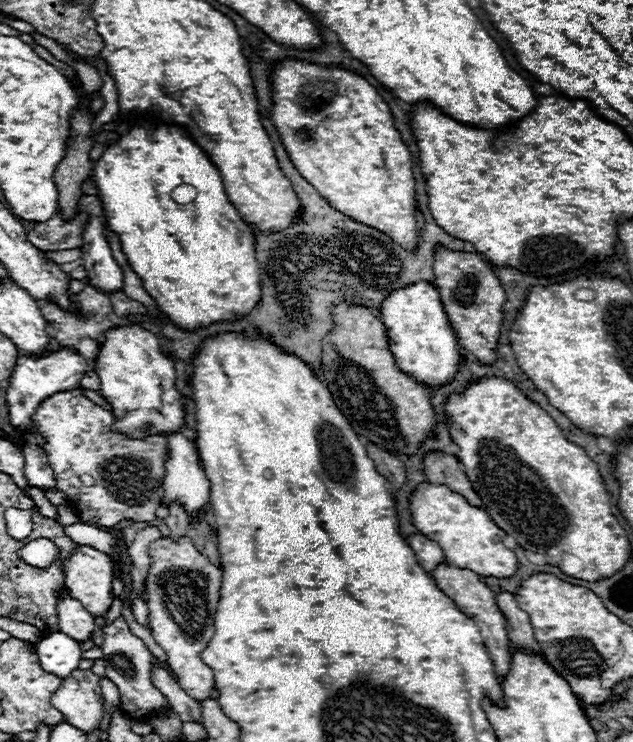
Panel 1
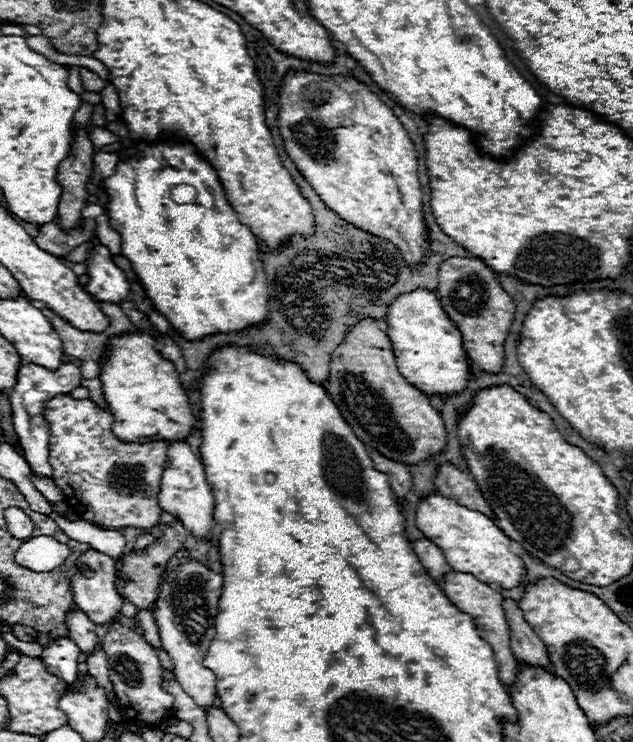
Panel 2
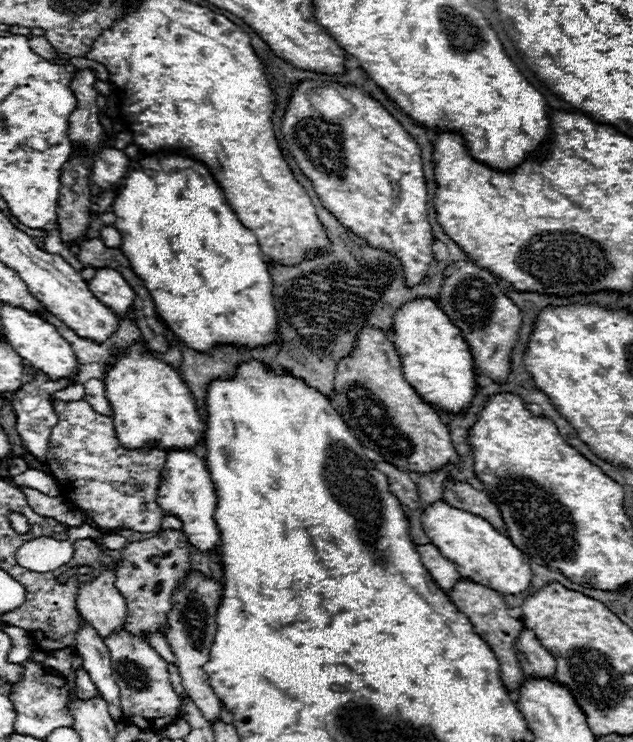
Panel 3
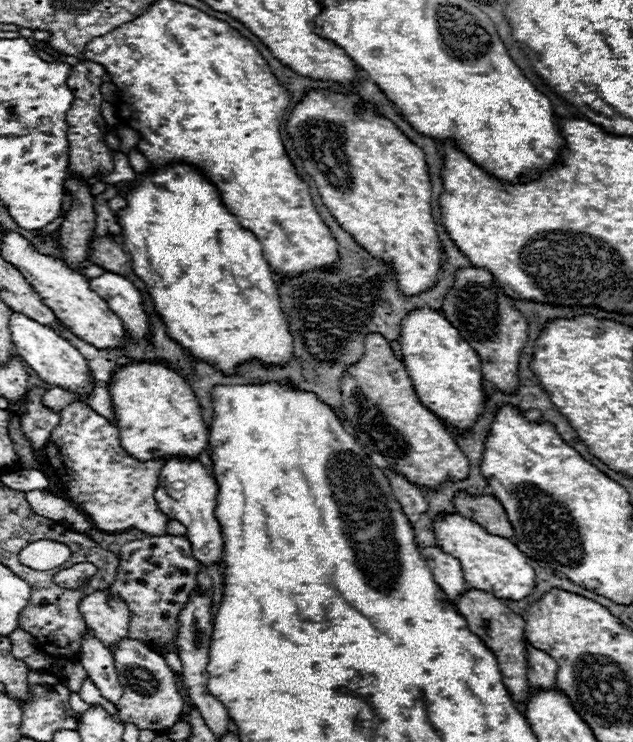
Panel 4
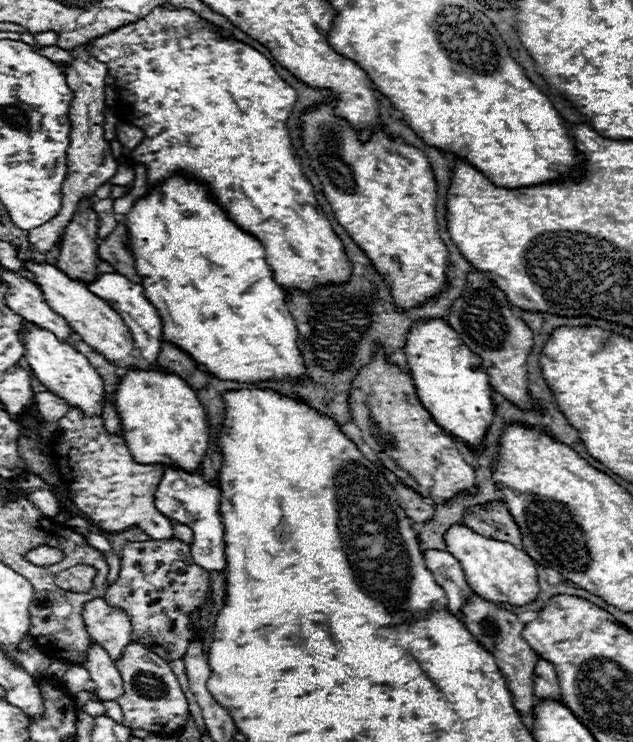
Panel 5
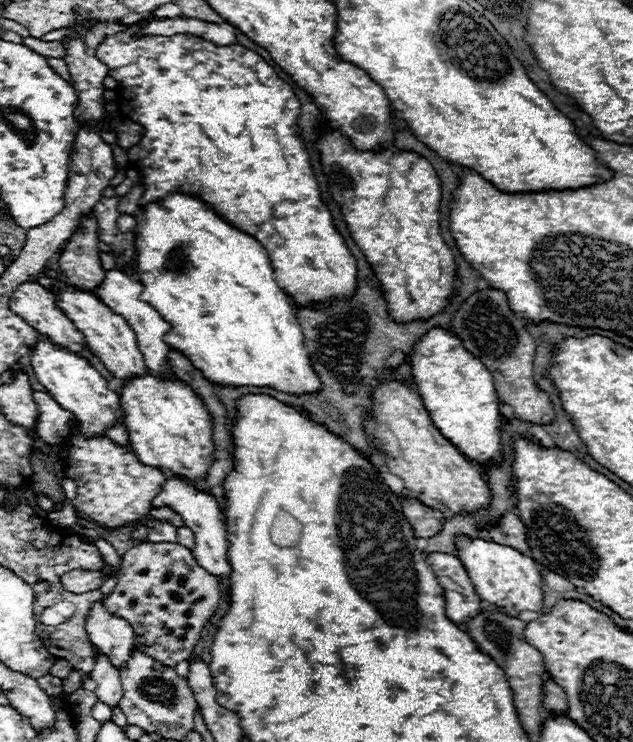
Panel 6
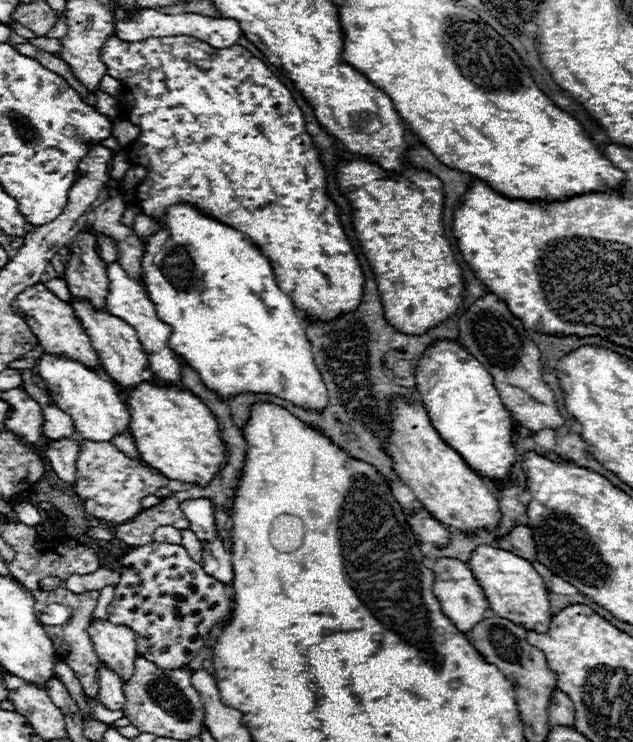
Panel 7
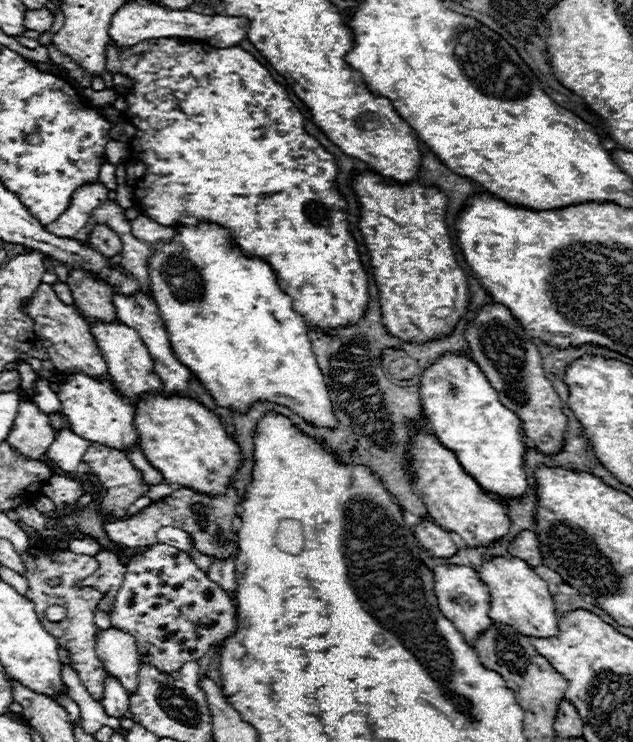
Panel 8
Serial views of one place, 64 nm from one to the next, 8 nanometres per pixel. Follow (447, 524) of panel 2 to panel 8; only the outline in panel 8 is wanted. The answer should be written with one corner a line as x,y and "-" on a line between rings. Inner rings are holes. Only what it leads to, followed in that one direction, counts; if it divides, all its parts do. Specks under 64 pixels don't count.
492,556
478,568
484,584
490,588
490,618
500,624
510,624
514,630
522,632
522,636
532,638
550,638
558,636
558,614
554,608
552,592
548,584
520,558
502,558

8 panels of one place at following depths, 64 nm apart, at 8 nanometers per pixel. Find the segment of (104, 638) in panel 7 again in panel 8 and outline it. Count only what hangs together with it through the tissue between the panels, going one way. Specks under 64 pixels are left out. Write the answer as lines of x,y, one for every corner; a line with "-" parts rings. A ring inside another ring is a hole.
118,628
98,630
96,652
104,662
106,672
114,676
130,694
134,694
138,670
142,664
136,650
136,640

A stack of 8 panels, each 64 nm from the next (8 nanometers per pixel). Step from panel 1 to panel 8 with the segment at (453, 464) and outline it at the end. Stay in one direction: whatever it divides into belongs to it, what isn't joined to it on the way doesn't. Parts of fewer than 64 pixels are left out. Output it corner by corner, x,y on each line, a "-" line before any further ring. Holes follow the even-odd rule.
522,532
508,548
508,552
520,560
526,560
526,564
530,564
532,568
542,566
542,554
540,554
540,546
538,546
538,538
534,532

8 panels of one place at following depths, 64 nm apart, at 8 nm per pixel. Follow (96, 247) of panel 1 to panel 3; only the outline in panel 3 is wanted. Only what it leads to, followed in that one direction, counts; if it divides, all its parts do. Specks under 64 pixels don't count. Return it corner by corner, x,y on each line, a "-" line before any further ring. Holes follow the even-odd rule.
98,268
96,276
88,282
90,290
98,300
110,304
110,308
118,316
130,316
134,312
134,290
132,286
122,278
120,272
112,268

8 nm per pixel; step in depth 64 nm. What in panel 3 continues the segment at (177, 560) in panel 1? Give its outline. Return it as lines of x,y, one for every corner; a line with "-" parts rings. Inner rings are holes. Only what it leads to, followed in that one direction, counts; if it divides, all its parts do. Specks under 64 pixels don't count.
196,570
190,572
186,586
172,596
174,608
168,612
170,630
166,632
166,640
168,640
168,644
170,644
170,648
176,656
176,666
178,666
180,678
182,678
182,686
186,688
188,696
194,700
194,704
200,708
200,712
206,716
206,720
210,724
220,720
222,702
212,692
210,678
202,670
202,666
208,662
208,652
210,652
210,646
212,646
212,640
214,640
214,634
216,634
216,620
214,618
216,618
220,594
222,594
222,586
216,580
204,578

